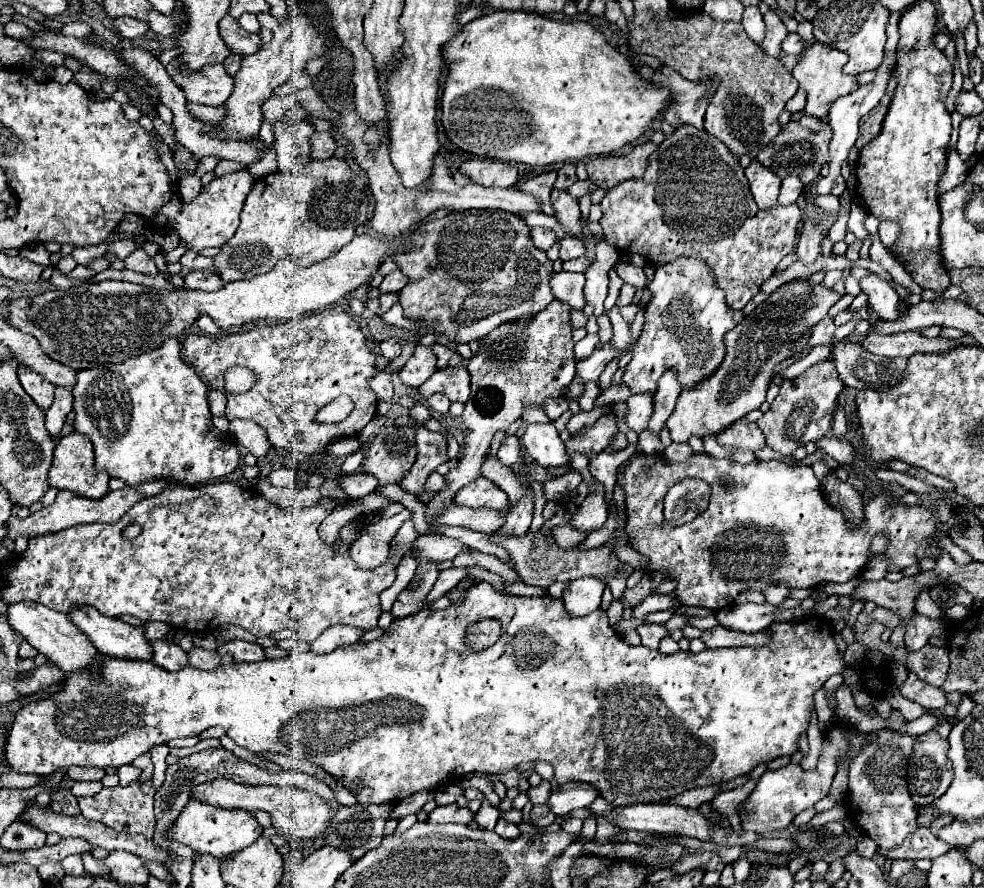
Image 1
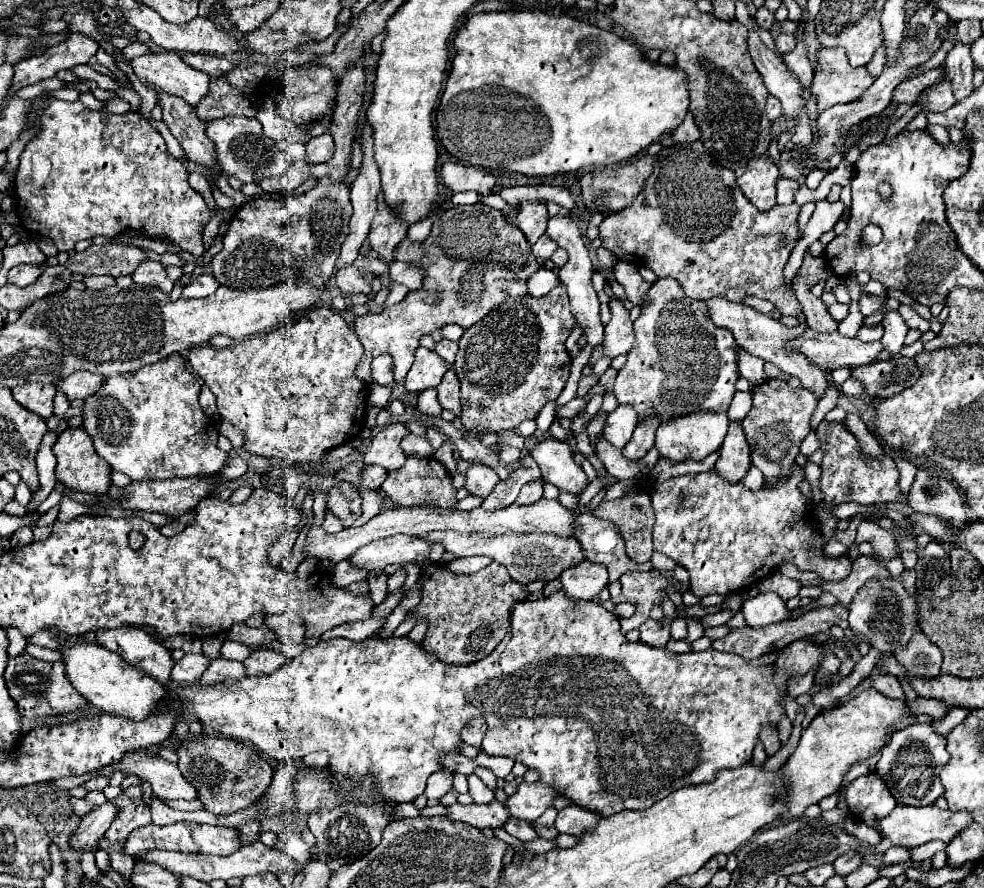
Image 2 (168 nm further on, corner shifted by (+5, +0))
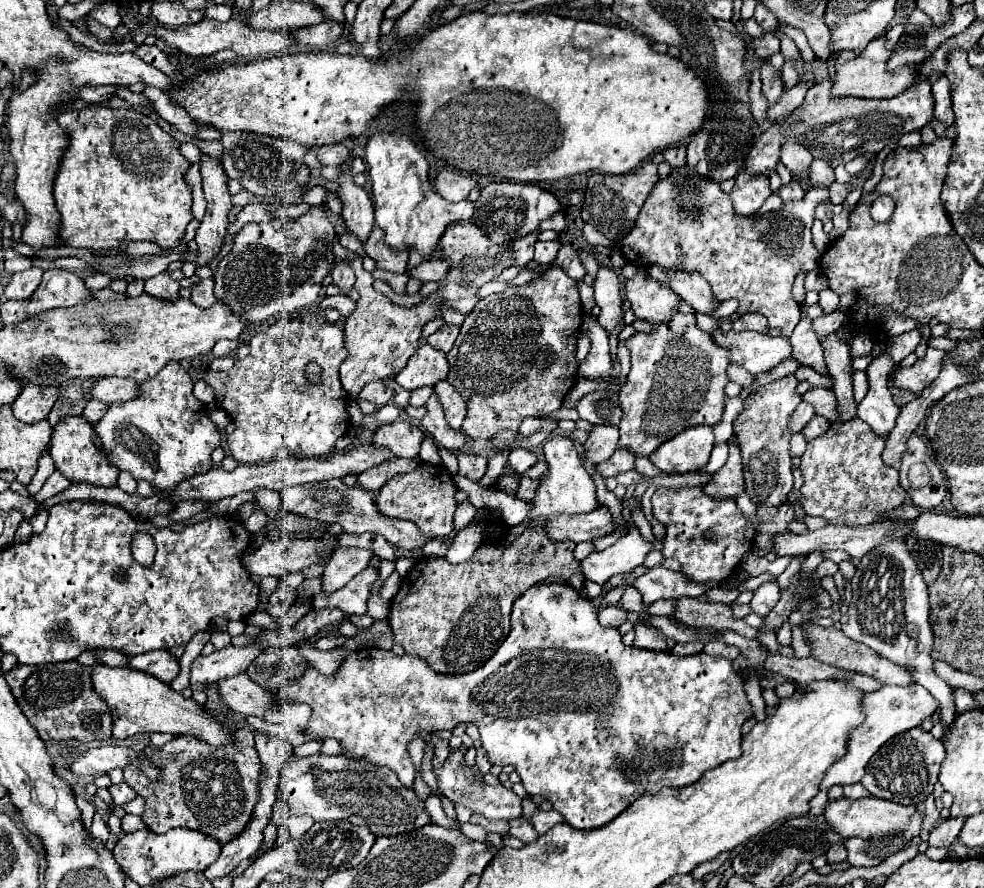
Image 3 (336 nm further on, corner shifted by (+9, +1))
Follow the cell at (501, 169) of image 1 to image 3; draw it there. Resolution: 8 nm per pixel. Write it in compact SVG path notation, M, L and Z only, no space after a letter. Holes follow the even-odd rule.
M444 170L434 180L434 190L448 202L466 200L472 188L476 188L476 180L472 180L466 174L460 174L460 172Z

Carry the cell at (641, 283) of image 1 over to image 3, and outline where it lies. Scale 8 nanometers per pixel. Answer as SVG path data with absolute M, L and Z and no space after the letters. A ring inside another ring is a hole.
M638 266L634 278L626 282L624 292L632 304L634 314L650 324L670 322L672 314L678 310L682 300L676 292L650 278L648 270L642 266Z

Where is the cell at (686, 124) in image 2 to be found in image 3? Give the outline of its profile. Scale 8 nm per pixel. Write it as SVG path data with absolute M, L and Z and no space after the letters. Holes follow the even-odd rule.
M684 144L670 146L662 154L664 154L664 160L670 164L672 170L676 170L676 168L680 168L680 166L686 164L686 146Z

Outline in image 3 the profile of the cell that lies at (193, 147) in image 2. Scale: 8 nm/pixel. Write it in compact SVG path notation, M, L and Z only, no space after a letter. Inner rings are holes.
M206 154L202 156L200 174L202 174L202 188L206 194L208 208L194 238L198 244L198 254L194 258L194 264L208 266L216 260L218 252L222 250L224 236L228 230L228 214L232 208L232 196L228 192L228 186L226 186L228 178L222 166Z

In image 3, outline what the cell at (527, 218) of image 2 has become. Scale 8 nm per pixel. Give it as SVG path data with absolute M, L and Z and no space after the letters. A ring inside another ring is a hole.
M532 232L526 238L520 238L520 240L514 242L514 254L516 254L514 256L514 266L526 266L528 262L532 262L536 236L538 236L538 232Z

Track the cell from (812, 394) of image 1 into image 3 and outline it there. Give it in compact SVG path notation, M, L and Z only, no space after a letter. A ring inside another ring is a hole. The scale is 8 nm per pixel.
M790 374L758 388L756 394L744 400L744 408L734 420L734 440L742 450L746 494L756 506L780 506L792 490L792 462L790 462L790 436L788 416L796 410L802 398L796 394L798 380Z

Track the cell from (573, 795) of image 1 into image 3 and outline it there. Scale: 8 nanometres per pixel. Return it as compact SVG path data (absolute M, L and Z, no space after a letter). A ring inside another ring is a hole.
M450 750L448 760L438 770L434 770L434 774L436 774L441 793L454 804L464 805L470 808L472 812L482 814L488 820L502 820L502 818L512 820L512 818L522 816L520 798L506 786L490 786L484 780L476 777L471 768L464 764L464 752L462 750Z

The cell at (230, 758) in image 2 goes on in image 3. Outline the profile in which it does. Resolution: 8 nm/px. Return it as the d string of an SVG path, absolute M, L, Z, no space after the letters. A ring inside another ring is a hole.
M248 726L234 732L240 740L236 746L214 748L190 736L176 736L162 748L146 746L142 754L150 758L160 770L162 780L150 782L138 766L126 766L124 780L136 788L144 798L146 810L142 820L148 830L164 834L176 826L204 832L216 838L220 844L234 840L250 822L254 804L258 800L258 778L262 774L262 762L254 748L254 734Z

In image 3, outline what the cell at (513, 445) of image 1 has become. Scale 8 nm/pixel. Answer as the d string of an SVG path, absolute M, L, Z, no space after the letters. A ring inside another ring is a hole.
M514 448L514 450L510 452L508 460L510 460L512 470L514 470L514 472L518 472L518 474L526 472L528 468L532 468L532 466L538 462L536 454L534 454L534 452L530 452L530 450L526 450L526 448Z

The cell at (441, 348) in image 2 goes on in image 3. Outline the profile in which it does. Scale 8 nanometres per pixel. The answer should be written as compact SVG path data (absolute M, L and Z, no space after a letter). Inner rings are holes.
M442 324L434 334L428 336L428 344L432 348L438 348L442 352L448 352L452 346L454 346L454 340L460 332L460 326L454 326L454 324Z

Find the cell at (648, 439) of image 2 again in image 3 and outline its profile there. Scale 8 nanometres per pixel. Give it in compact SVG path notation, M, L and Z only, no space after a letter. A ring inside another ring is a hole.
M616 450L606 462L600 462L596 466L596 472L600 472L602 478L610 478L610 476L618 476L622 472L628 472L634 468L634 454L626 452L626 450Z

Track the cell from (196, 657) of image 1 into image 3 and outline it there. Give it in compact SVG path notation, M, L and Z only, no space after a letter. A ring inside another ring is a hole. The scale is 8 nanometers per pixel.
M246 674L226 678L218 682L218 694L226 702L226 706L234 712L240 712L244 716L258 716L264 722L290 722L300 732L306 730L306 724L310 720L310 706L298 704L298 702L286 702L284 706L278 702L278 696L274 696L268 690L262 690L258 684L254 684Z

